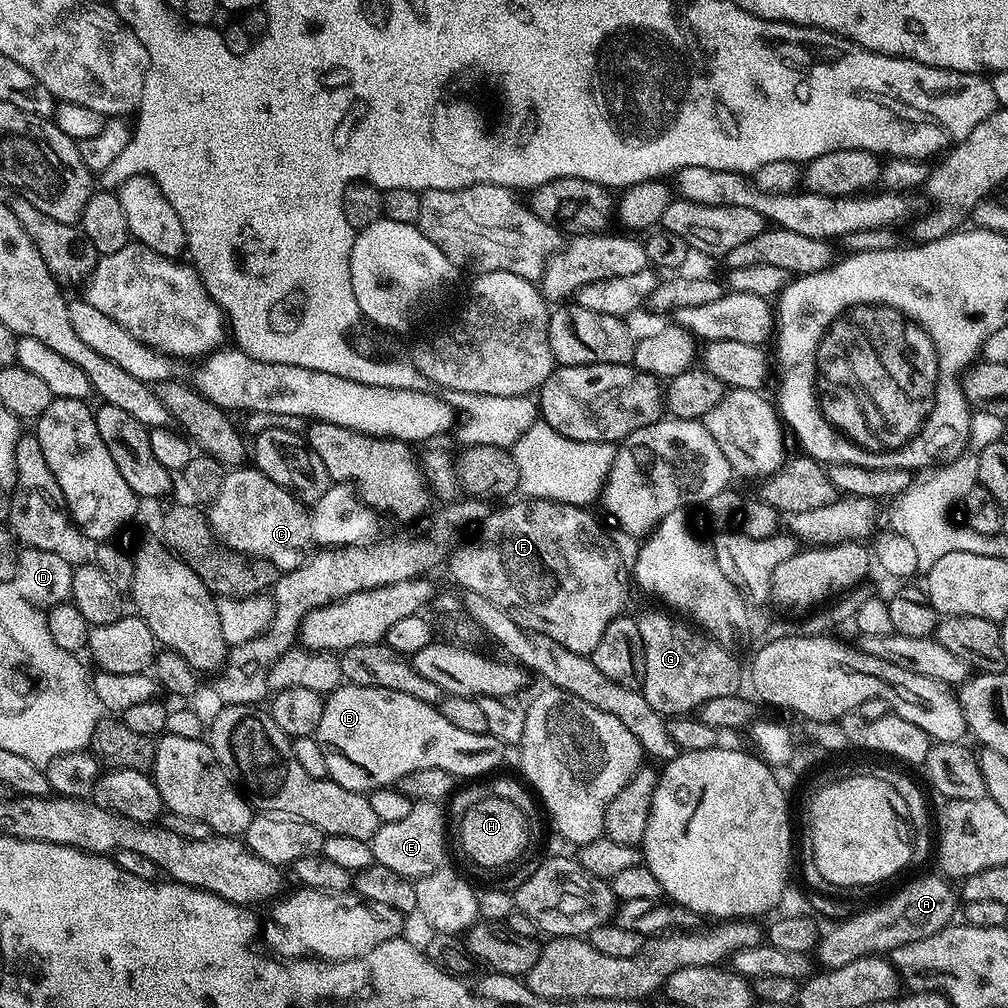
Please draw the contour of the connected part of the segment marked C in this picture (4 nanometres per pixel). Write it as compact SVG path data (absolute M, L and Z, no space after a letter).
M255 466L231 469L222 482L222 490L218 490L218 498L207 505L206 515L221 544L270 562L281 573L302 566L314 554L309 509L295 492L270 482Z

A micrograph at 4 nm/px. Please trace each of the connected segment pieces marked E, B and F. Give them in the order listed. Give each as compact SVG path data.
M415 801L406 818L401 818L399 822L381 824L378 834L374 834L370 841L373 861L394 870L394 874L409 878L419 878L445 867L444 820L446 821L445 809L437 801Z
M347 682L327 693L322 722L318 722L315 738L326 757L328 779L338 782L338 786L346 786L346 790L365 794L375 788L395 785L406 774L414 774L414 770L446 770L457 778L484 778L497 771L495 768L503 762L506 752L505 745L490 733L470 734L467 730L454 726L454 722L450 722L450 718L446 718L435 704L410 698L410 694L398 694L398 690L358 686Z
M531 498L521 499L521 504L508 504L505 508L489 511L489 514L479 525L476 540L461 543L459 547L453 551L452 555L446 561L446 569L461 584L464 592L477 592L483 598L488 598L490 602L494 602L503 611L506 612L517 623L518 626L526 628L530 631L538 631L546 634L549 638L554 638L561 643L566 650L572 650L583 654L590 654L594 650L594 646L598 646L598 641L602 639L602 634L606 634L606 626L610 626L610 622L615 616L621 615L625 611L624 603L628 600L628 580L624 577L624 569L626 563L619 554L617 543L611 535L604 533L604 528L588 513L587 507L579 504L563 504L557 500L534 500Z

